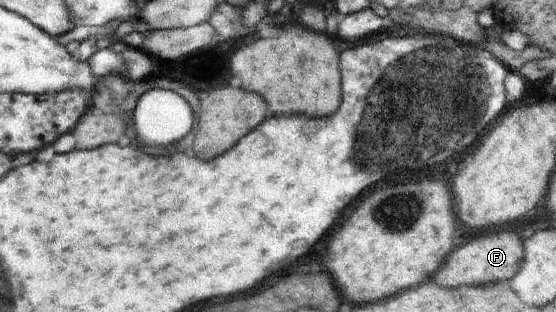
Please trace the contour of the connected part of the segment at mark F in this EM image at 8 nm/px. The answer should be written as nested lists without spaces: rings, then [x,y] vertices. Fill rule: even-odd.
[[[502,230],[496,232],[496,235],[478,237],[472,243],[462,245],[450,255],[446,265],[438,271],[436,283],[442,287],[466,287],[466,285],[488,285],[488,283],[512,279],[520,271],[524,261],[524,238],[518,233]]]

